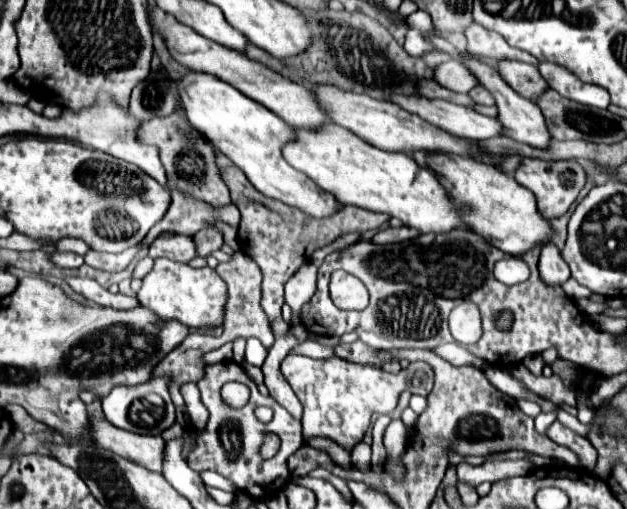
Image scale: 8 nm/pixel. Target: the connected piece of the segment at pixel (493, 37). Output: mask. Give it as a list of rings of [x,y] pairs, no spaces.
[[[471,24],[469,28],[465,28],[465,36],[467,36],[467,48],[473,54],[481,54],[481,56],[489,56],[493,60],[521,60],[521,62],[535,62],[535,58],[523,50],[511,48],[505,38],[501,38],[497,32],[491,32],[479,24]]]

